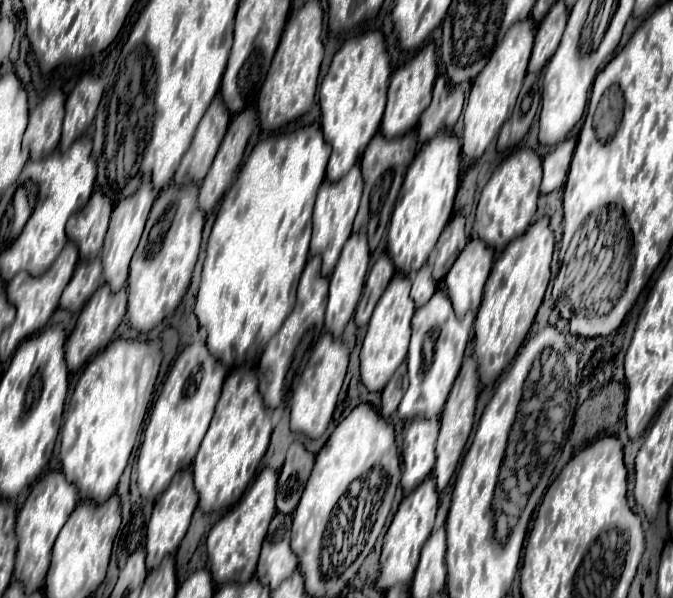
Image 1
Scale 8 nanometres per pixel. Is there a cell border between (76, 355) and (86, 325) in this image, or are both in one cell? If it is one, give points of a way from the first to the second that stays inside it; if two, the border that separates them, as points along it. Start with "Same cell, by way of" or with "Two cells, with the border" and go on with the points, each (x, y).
Same cell, by way of (79, 330)

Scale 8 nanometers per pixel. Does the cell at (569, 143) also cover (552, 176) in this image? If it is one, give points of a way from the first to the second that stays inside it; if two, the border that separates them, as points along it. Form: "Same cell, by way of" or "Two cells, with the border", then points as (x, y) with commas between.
Same cell, by way of (560, 161)

